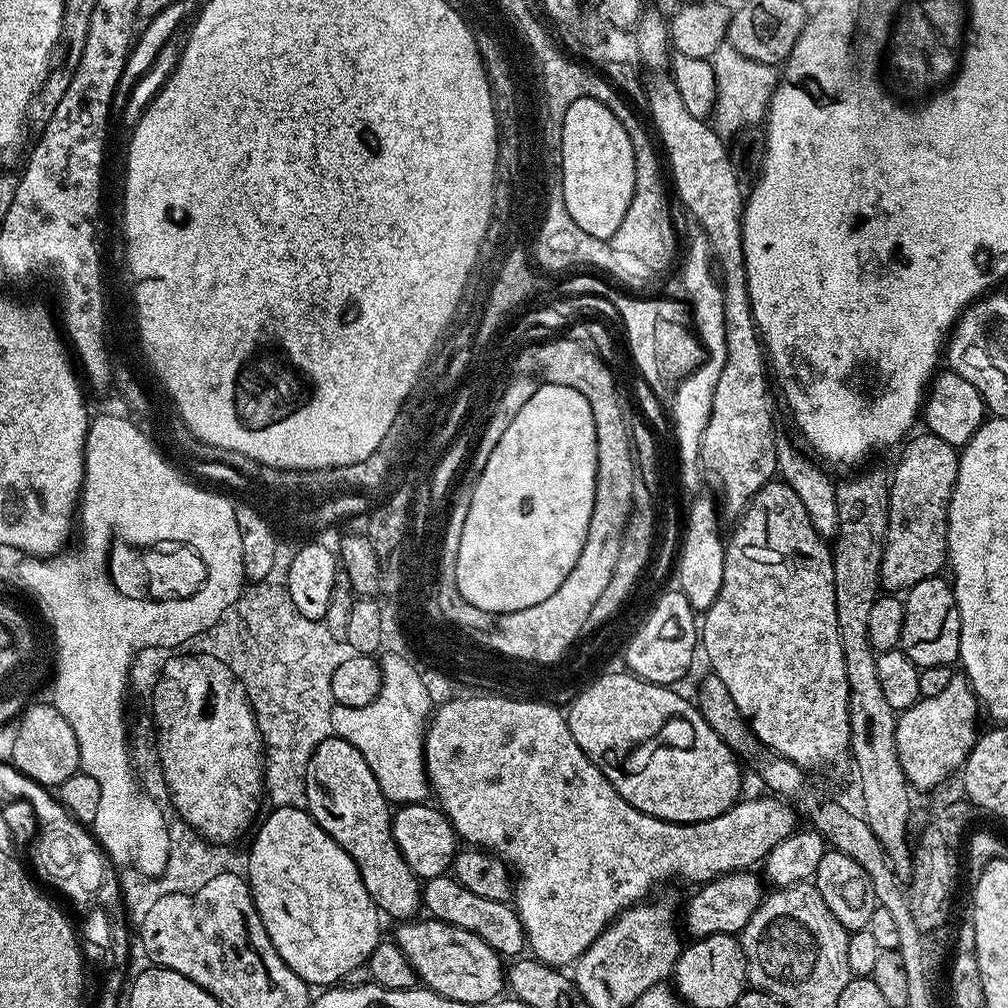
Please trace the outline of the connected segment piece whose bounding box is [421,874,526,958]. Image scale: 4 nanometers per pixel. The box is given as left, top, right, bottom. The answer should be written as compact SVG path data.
M448 874L425 881L421 901L425 911L428 910L427 913L433 919L450 922L451 925L470 930L471 933L478 935L478 938L485 940L502 958L516 958L525 951L524 926L511 903L482 898L468 888L462 887Z

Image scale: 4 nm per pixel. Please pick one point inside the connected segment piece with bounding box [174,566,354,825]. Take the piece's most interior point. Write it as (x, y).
(284, 662)

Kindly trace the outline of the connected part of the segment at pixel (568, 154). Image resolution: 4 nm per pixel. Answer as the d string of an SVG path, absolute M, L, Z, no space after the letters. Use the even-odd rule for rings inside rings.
M580 97L571 101L566 110L560 146L562 190L570 218L574 218L574 222L578 222L578 226L582 226L586 234L611 241L618 226L622 226L622 218L626 218L630 198L634 198L634 146L630 146L630 134L626 134L626 126L622 126L622 122L618 122L618 118L610 114L602 101Z

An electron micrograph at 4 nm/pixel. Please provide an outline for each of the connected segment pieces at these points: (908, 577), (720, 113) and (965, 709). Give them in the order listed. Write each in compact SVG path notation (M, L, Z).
M923 435L907 441L908 449L890 476L888 540L880 567L880 587L888 594L907 593L918 582L940 576L948 564L948 507L958 478L960 452L942 438Z
M727 42L720 44L710 57L714 70L716 102L710 114L711 125L723 140L735 139L735 134L746 124L760 123L767 117L767 108L772 92L779 80L773 65L754 62L730 47Z
M954 674L950 683L934 698L921 698L916 704L901 711L896 718L896 753L909 785L916 788L936 788L951 772L959 773L978 739L976 727L982 720L982 705L976 699L974 690L968 685L968 677Z

